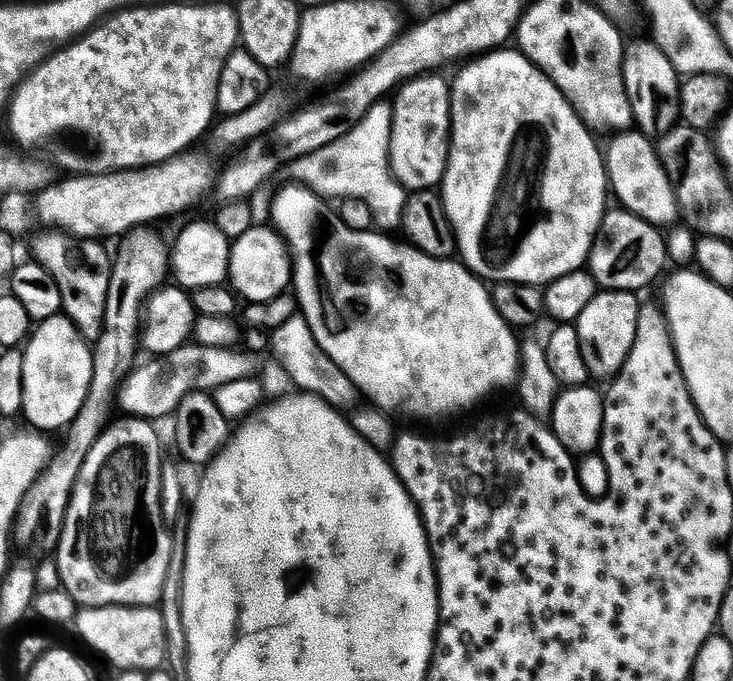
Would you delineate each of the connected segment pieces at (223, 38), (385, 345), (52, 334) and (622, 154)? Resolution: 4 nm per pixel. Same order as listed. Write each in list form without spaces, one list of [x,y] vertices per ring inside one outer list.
[[[208,2],[204,9],[197,7],[165,7],[163,12],[135,12],[132,15],[121,16],[119,20],[104,31],[91,32],[79,37],[75,42],[53,51],[43,64],[32,69],[30,75],[17,87],[10,100],[12,112],[12,132],[17,145],[24,140],[36,140],[37,137],[48,136],[52,128],[84,128],[85,131],[96,132],[96,136],[104,136],[104,144],[112,144],[112,148],[120,148],[120,160],[116,164],[125,164],[133,168],[146,168],[153,164],[164,164],[170,158],[179,156],[193,147],[192,144],[204,131],[213,127],[218,116],[216,99],[218,98],[218,82],[222,70],[226,66],[226,58],[237,51],[240,44],[240,23],[236,20],[236,13],[230,7],[215,8],[214,3]]]
[[[295,182],[289,183],[289,188],[284,188],[276,196],[276,201],[270,208],[270,220],[275,231],[284,237],[284,243],[288,246],[288,251],[292,258],[294,269],[294,295],[298,301],[298,308],[306,318],[318,346],[341,370],[345,372],[356,383],[365,397],[373,400],[375,407],[385,414],[401,412],[404,416],[413,416],[416,420],[448,420],[451,416],[456,416],[459,412],[464,412],[467,408],[472,408],[475,404],[480,404],[491,392],[500,392],[503,388],[508,388],[517,383],[520,374],[520,361],[522,359],[522,348],[516,344],[517,333],[508,327],[508,324],[498,314],[498,310],[492,301],[492,293],[486,287],[485,281],[478,276],[473,276],[463,263],[455,259],[436,260],[424,252],[419,252],[407,242],[395,244],[393,237],[388,234],[381,234],[376,230],[359,232],[350,230],[345,226],[339,215],[332,212],[327,203],[316,193],[311,192]]]
[[[61,314],[49,320],[39,321],[27,341],[24,353],[24,410],[23,419],[28,419],[33,429],[44,434],[51,434],[67,429],[76,420],[86,402],[86,394],[90,390],[90,382],[94,378],[94,348],[83,334],[74,326],[74,322]]]
[[[639,130],[619,133],[613,140],[616,141],[606,148],[606,167],[608,183],[615,199],[617,196],[624,203],[621,205],[638,218],[650,222],[658,229],[668,230],[675,220],[681,219],[680,207],[676,201],[676,187],[662,166],[653,141]]]

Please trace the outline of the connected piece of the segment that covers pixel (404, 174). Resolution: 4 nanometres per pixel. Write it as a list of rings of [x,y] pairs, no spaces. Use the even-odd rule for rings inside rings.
[[[425,74],[417,76],[415,80],[409,80],[395,93],[396,105],[392,108],[392,117],[390,123],[392,125],[392,133],[390,134],[390,162],[392,163],[392,173],[396,181],[403,186],[409,193],[426,192],[436,190],[444,183],[444,175],[446,174],[446,166],[448,165],[448,146],[452,139],[452,89],[449,81],[444,81],[440,74]]]

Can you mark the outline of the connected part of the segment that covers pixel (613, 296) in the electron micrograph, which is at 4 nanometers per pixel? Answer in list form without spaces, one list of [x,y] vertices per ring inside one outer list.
[[[597,291],[596,297],[582,310],[580,319],[575,321],[576,333],[582,346],[584,361],[589,377],[596,376],[603,382],[611,381],[622,370],[638,330],[638,314],[642,300],[635,292]]]

